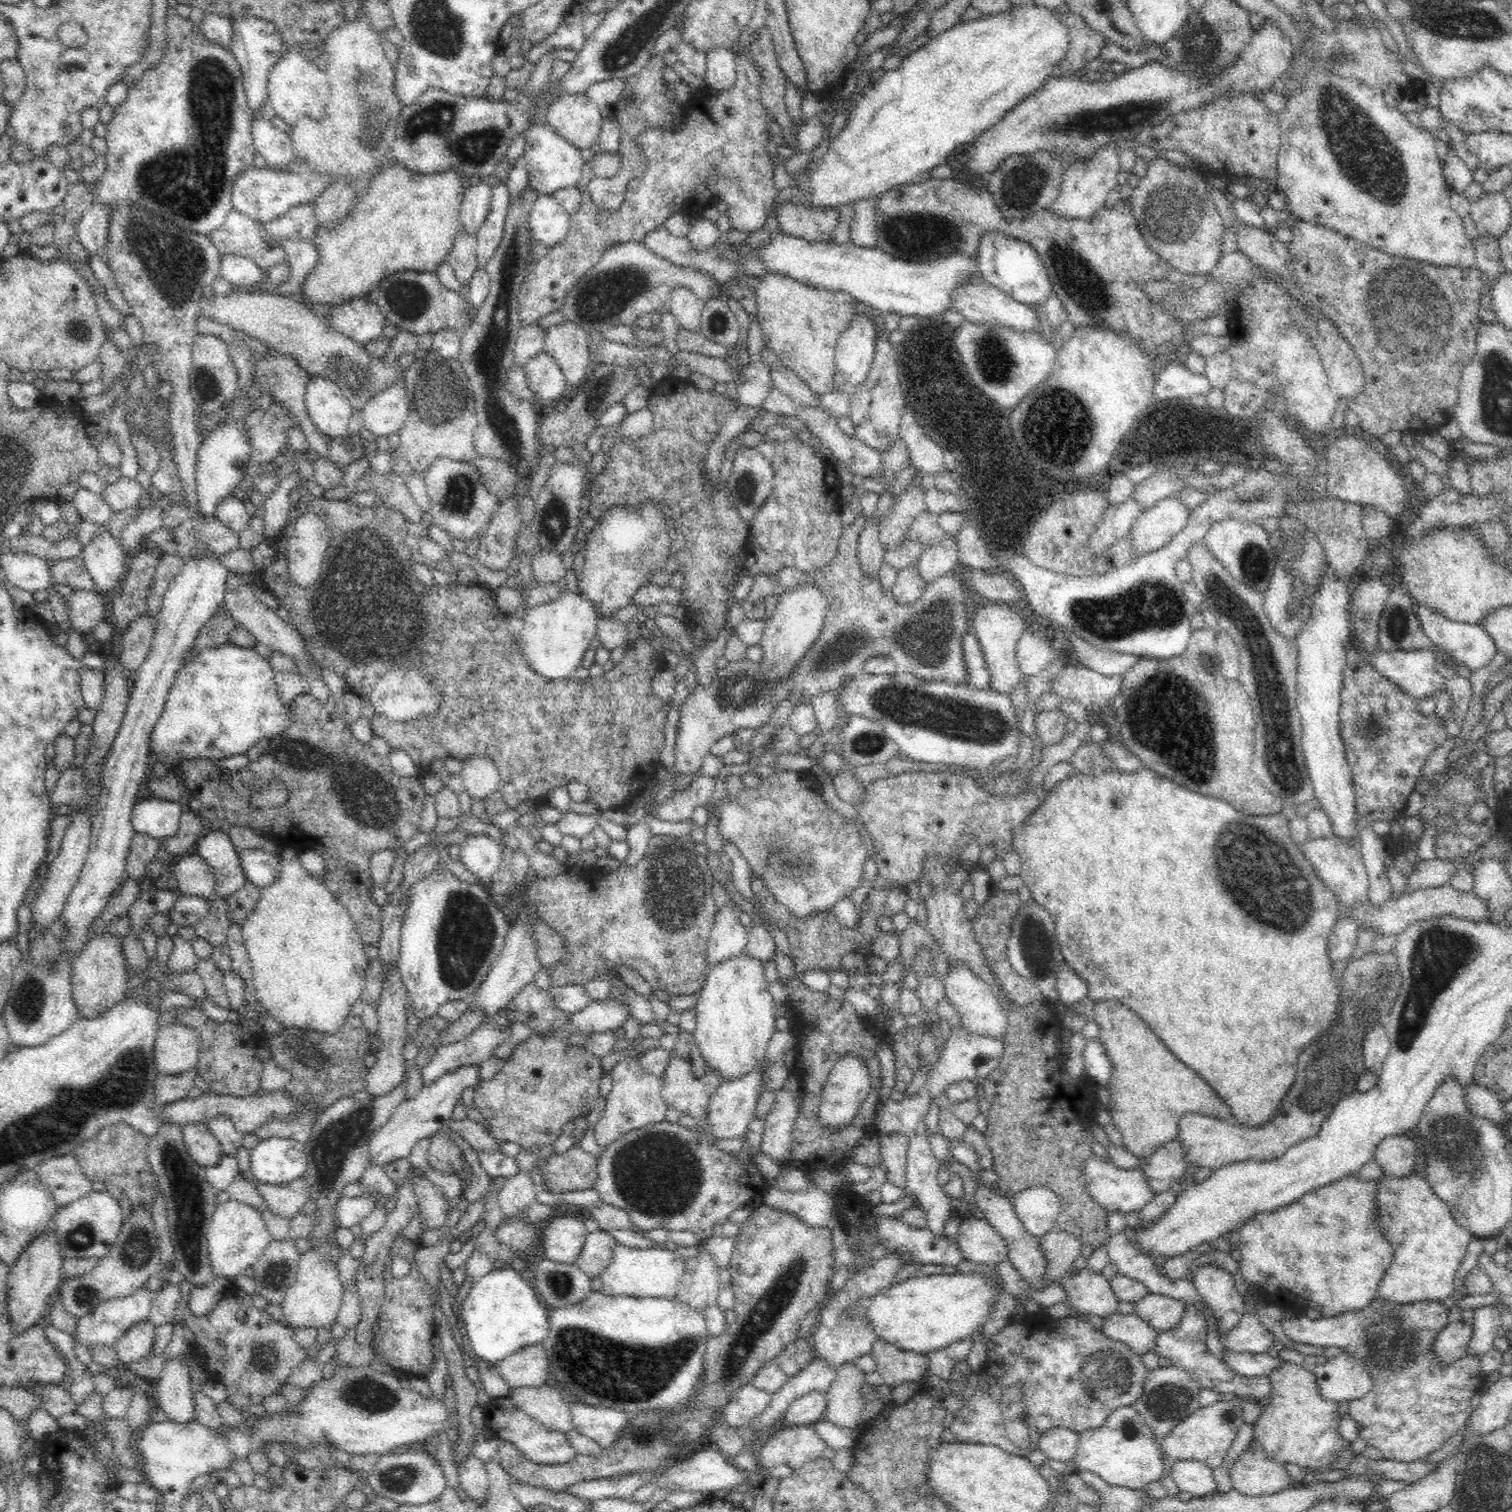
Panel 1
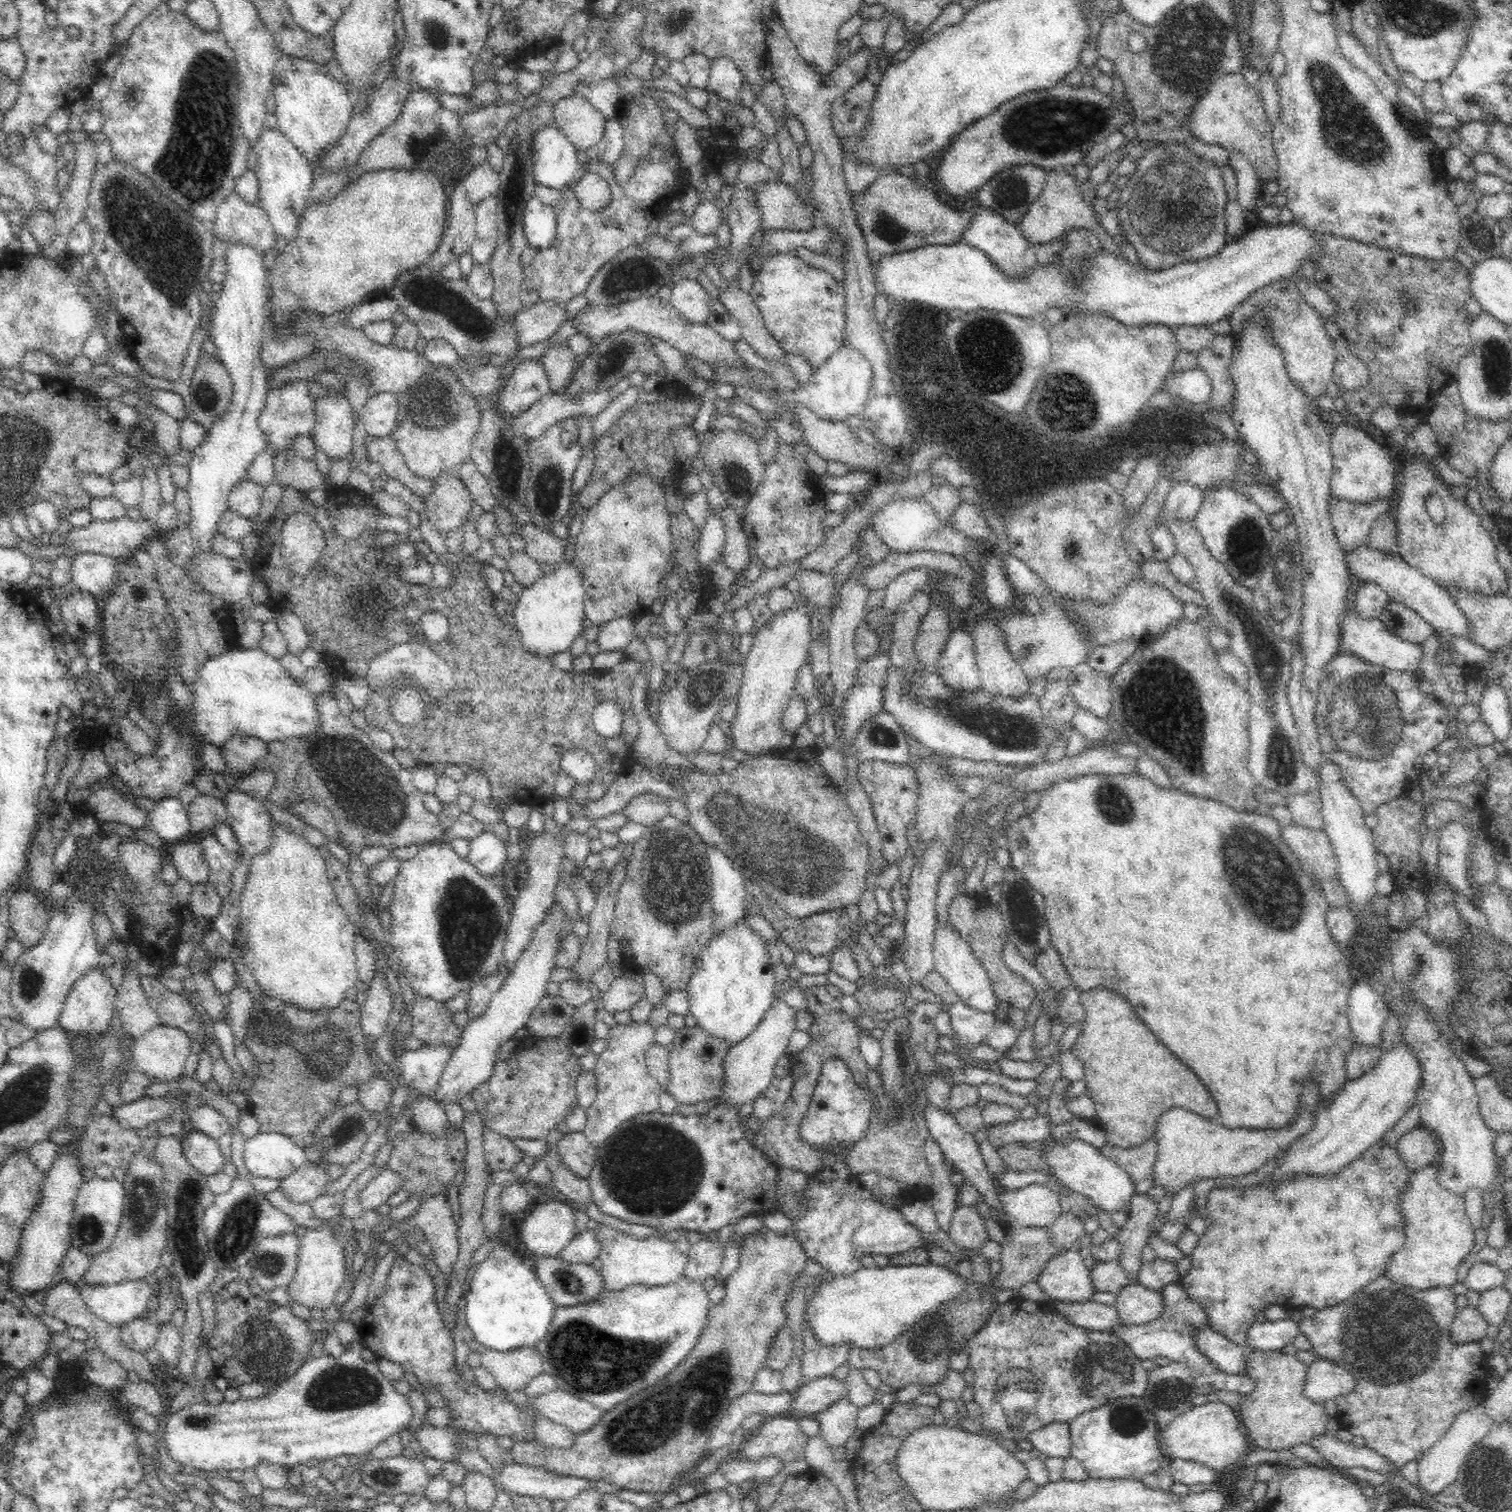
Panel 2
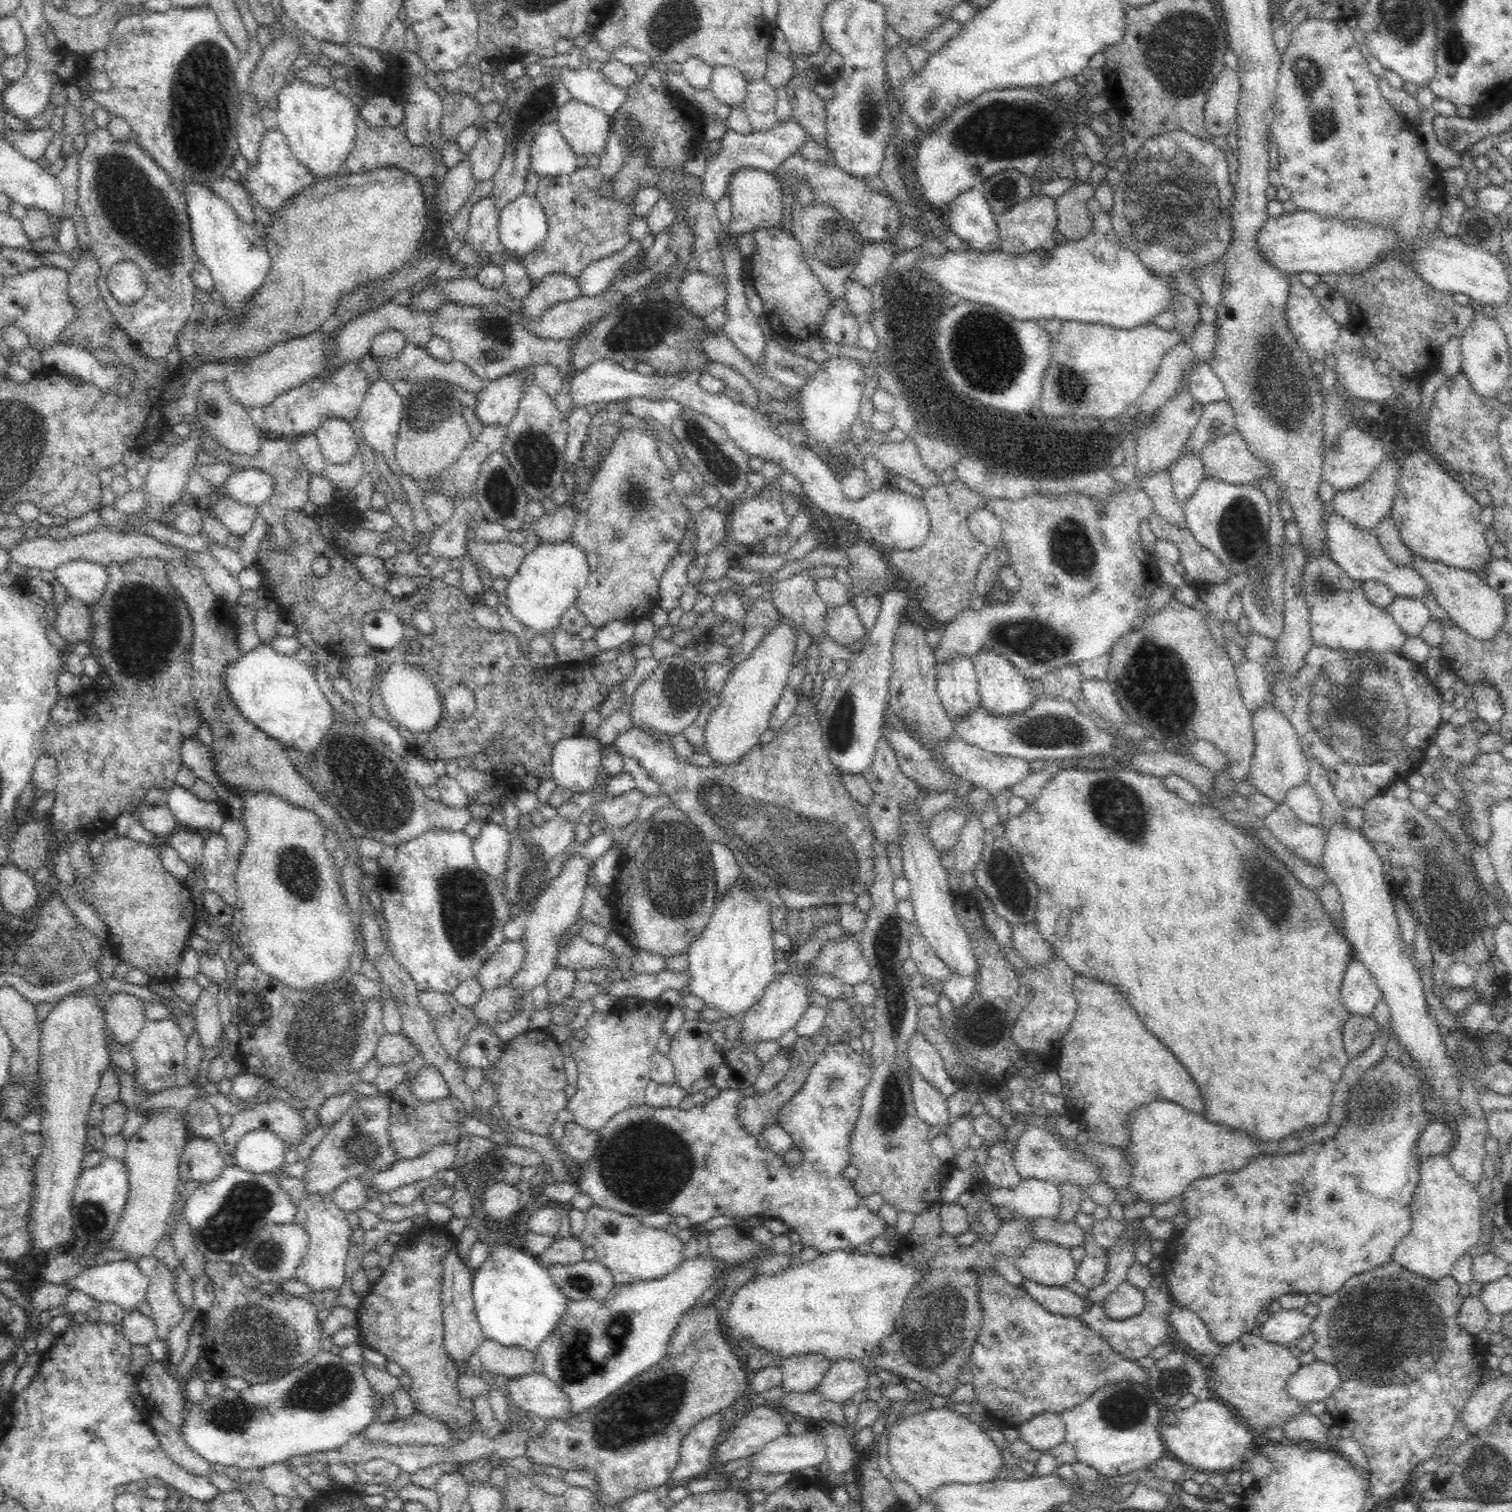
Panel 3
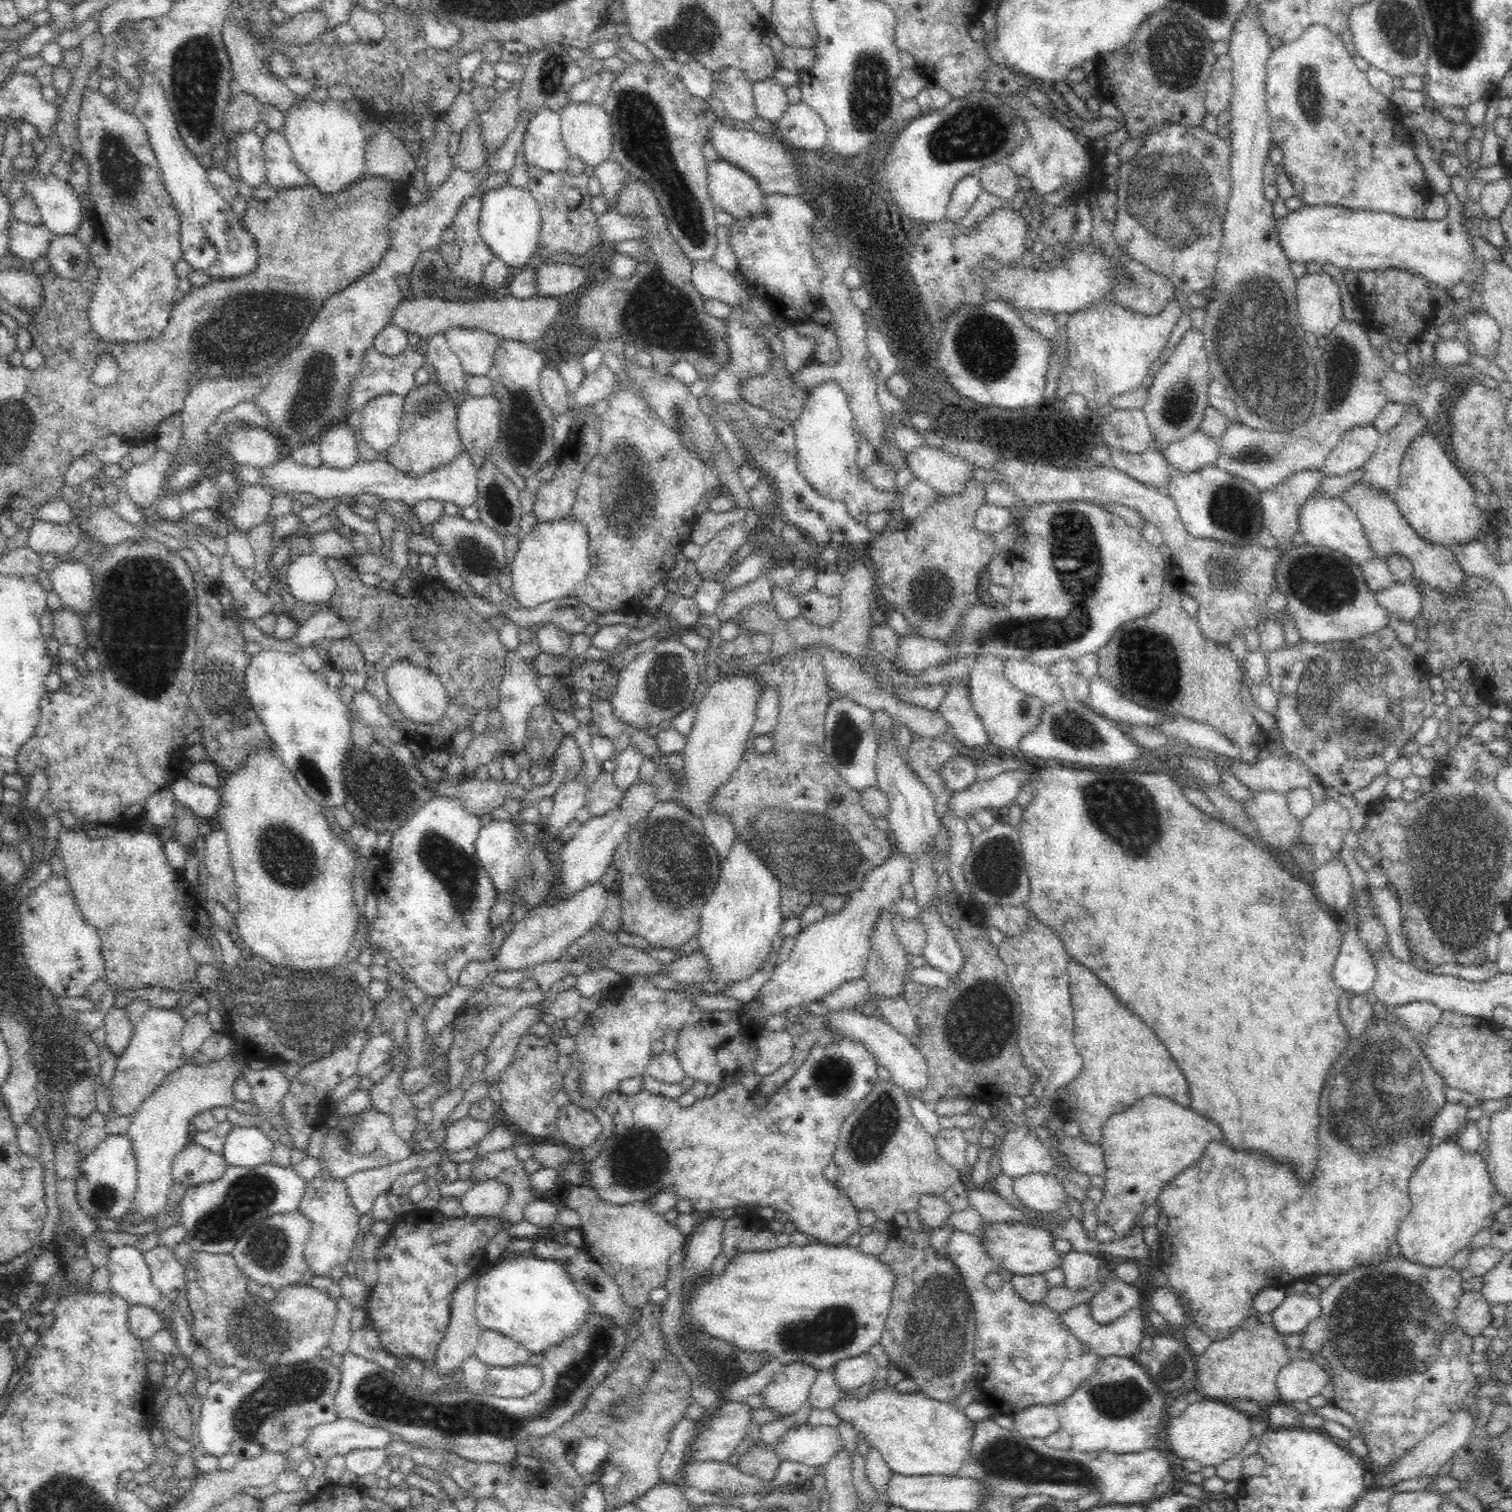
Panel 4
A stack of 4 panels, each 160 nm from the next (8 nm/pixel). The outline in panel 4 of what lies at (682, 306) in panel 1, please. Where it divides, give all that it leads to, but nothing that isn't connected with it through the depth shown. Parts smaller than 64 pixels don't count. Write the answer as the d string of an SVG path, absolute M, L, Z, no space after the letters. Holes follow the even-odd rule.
M714 260L702 261L693 265L691 272L692 285L702 300L719 300L726 304L738 304L750 302L750 294L753 291L748 286L741 288L732 272L723 269Z

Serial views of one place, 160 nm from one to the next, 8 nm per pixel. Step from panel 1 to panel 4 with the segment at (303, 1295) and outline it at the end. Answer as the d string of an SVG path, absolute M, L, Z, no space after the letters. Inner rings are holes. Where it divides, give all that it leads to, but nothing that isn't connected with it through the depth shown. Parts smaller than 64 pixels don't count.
M316 1176L305 1184L305 1192L297 1211L302 1213L312 1225L311 1233L303 1250L304 1261L312 1275L325 1276L339 1281L346 1272L346 1263L351 1259L354 1242L361 1237L358 1228L358 1213L347 1194L347 1186L342 1180Z

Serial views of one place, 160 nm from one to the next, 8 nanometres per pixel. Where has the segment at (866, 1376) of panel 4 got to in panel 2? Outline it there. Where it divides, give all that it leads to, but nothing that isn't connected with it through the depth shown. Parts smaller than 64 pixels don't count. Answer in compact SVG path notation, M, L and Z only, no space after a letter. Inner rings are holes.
M832 1376L814 1379L794 1392L794 1404L790 1411L796 1420L816 1418L844 1394L847 1394L846 1383Z

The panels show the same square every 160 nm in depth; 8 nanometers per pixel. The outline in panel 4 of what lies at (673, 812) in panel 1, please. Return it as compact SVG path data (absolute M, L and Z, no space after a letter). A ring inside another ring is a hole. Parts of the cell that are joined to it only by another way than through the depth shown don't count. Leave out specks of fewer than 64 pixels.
M600 773L585 794L585 809L592 817L602 816L612 809L618 808L625 793L616 785L613 775Z

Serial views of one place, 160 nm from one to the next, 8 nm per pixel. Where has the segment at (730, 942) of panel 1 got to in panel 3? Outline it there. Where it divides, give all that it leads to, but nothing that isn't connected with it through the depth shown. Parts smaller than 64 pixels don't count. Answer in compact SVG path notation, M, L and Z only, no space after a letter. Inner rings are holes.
M714 842L714 844L710 846L710 854L712 854L714 872L716 872L715 891L717 900L718 897L721 899L735 887L741 875L741 870L739 869L733 853L729 848L726 848L726 846Z

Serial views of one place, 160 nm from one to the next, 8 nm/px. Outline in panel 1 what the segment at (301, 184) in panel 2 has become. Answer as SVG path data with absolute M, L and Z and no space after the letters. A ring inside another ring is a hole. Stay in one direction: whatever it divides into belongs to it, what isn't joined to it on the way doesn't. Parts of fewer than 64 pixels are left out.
M256 116L251 137L257 153L266 159L267 168L284 170L293 163L294 148L289 134L273 126L271 120ZM290 239L283 244L283 249L287 254L286 264L289 267L288 280L280 286L275 285L275 291L282 295L297 296L302 292L304 281L314 272L316 265L319 263L316 243L314 240Z

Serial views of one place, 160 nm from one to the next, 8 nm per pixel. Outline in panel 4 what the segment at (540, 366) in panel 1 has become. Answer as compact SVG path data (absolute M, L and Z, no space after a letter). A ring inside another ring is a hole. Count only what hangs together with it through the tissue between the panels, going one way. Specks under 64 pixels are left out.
M495 392L476 398L467 396L457 409L457 431L464 451L478 464L486 462L484 454L494 449L501 423L501 402Z

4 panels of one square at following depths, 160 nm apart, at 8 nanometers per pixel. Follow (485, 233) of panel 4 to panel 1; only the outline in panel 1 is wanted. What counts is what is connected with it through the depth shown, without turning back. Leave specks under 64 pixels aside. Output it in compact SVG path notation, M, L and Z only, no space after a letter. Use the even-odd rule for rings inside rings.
M540 195L532 204L529 228L540 244L553 247L567 236L571 215L553 195Z

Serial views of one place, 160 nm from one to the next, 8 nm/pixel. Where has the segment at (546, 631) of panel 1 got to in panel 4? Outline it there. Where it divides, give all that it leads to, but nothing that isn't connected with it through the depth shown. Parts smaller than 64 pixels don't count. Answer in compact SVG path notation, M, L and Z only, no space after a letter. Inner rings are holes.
M572 516L561 521L537 523L526 538L520 539L510 566L512 601L517 601L518 607L525 610L536 610L542 604L573 596L589 574L589 550L586 529L578 521L572 521Z

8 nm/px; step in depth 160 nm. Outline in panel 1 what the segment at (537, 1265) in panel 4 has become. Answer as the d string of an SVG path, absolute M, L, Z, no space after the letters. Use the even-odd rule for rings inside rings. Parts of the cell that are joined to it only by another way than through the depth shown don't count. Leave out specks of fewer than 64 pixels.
M489 1272L483 1276L474 1286L472 1286L466 1300L462 1300L462 1318L466 1325L466 1336L470 1339L472 1350L474 1350L478 1359L486 1361L496 1366L501 1360L508 1356L534 1344L541 1344L549 1332L549 1315L544 1304L534 1291L532 1285L528 1285L518 1274L514 1272L512 1280L494 1280Z

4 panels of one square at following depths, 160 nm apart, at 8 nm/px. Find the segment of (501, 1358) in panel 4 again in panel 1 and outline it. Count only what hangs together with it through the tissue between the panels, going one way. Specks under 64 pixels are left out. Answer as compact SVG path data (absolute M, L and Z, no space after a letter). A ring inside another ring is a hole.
M541 1344L528 1346L501 1360L496 1367L512 1388L546 1385L549 1356Z

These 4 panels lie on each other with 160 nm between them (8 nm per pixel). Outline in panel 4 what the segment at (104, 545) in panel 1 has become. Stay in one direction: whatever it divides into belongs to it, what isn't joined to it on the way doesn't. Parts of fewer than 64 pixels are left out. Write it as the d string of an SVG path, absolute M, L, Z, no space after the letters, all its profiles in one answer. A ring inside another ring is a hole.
M82 561L60 563L50 576L53 592L60 597L62 608L84 616L92 606L95 586L92 568Z

